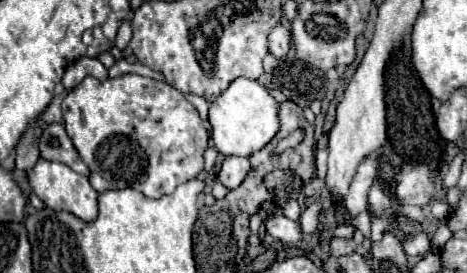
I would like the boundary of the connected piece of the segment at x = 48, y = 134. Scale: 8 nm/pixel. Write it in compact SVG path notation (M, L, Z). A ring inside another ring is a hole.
M49 124L43 130L43 134L39 138L39 152L41 152L43 160L67 164L71 170L75 170L77 174L83 174L83 176L91 174L89 168L85 166L85 162L81 162L81 156L77 154L63 124Z

